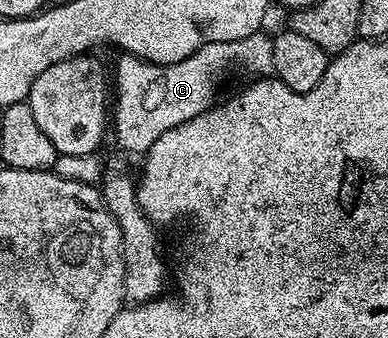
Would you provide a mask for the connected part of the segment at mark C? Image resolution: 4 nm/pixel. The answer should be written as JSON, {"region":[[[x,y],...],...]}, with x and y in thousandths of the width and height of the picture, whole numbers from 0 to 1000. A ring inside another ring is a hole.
{"region":[[[668,92],[639,104],[629,115],[608,115],[606,121],[590,121],[588,127],[536,127],[526,139],[515,139],[495,163],[485,163],[485,175],[474,175],[464,186],[433,186],[430,192],[405,192],[389,180],[374,180],[358,169],[343,169],[335,157],[314,157],[307,166],[304,180],[304,275],[299,263],[299,299],[304,287],[304,305],[299,322],[289,340],[289,405],[304,414],[304,429],[314,441],[327,441],[335,453],[356,453],[356,459],[371,459],[392,435],[392,423],[402,423],[402,411],[412,411],[412,399],[423,399],[423,388],[443,388],[443,376],[464,376],[464,364],[485,364],[485,352],[505,352],[505,340],[531,331],[534,322],[544,320],[546,302],[554,296],[552,272],[562,263],[562,240],[572,240],[582,225],[590,222],[601,204],[637,204],[639,213],[655,216],[644,222],[686,222],[698,213],[706,201],[706,178],[701,175],[701,139],[706,136],[704,118],[691,107],[683,109],[683,95]]]}

